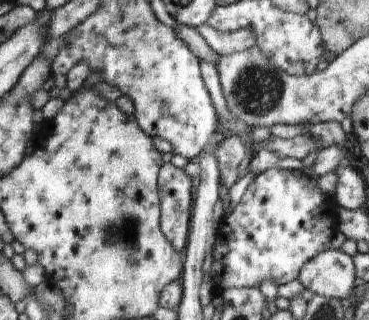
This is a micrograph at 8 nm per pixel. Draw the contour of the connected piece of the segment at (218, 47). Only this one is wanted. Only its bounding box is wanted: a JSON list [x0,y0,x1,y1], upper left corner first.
[194,24,257,56]

